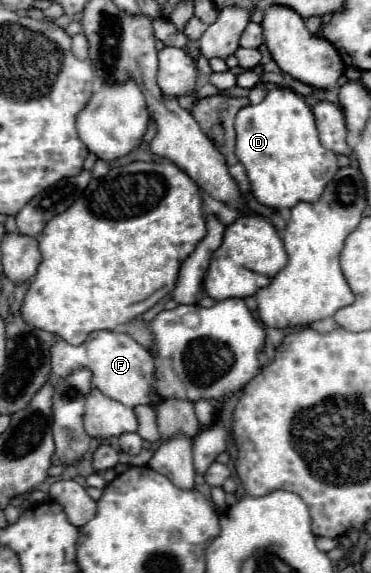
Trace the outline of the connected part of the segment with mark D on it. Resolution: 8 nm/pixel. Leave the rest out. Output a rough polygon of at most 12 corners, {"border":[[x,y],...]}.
{"border":[[268,91],[235,118],[266,207],[318,201],[338,171],[310,107]]}

